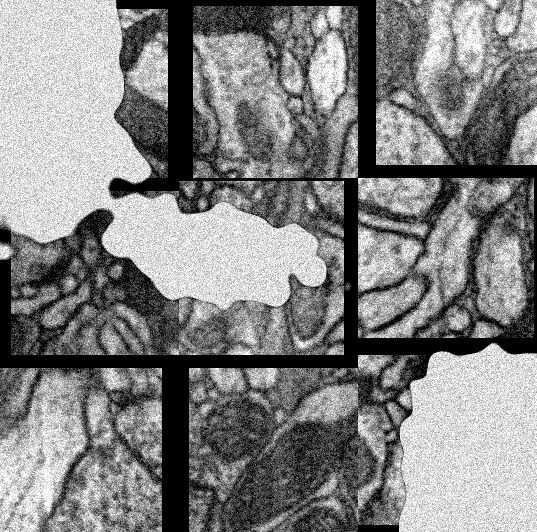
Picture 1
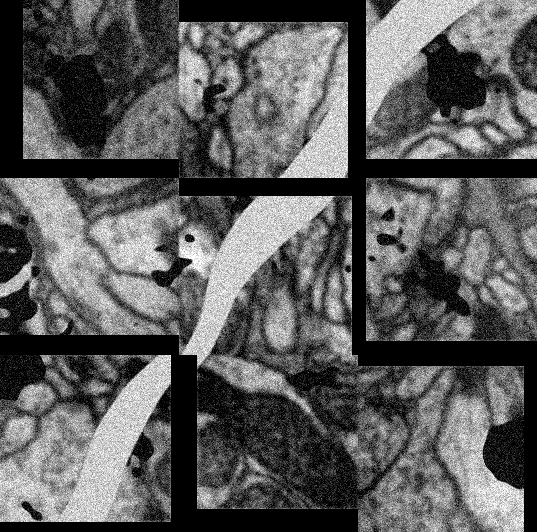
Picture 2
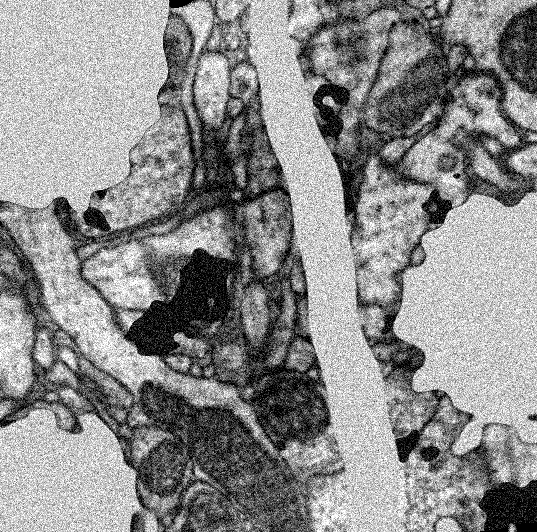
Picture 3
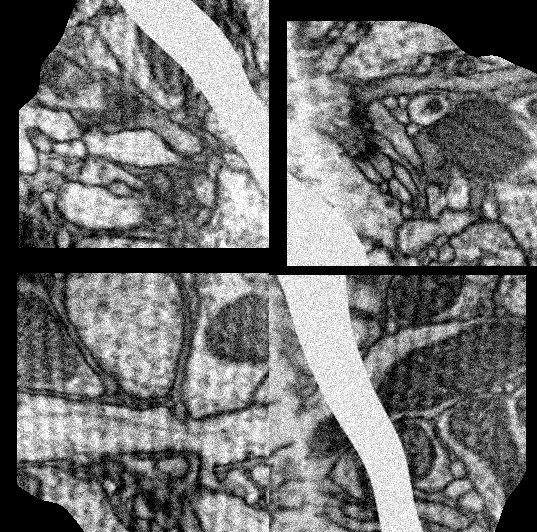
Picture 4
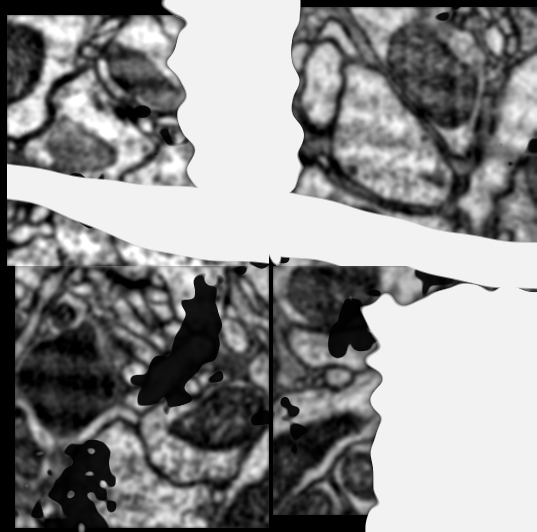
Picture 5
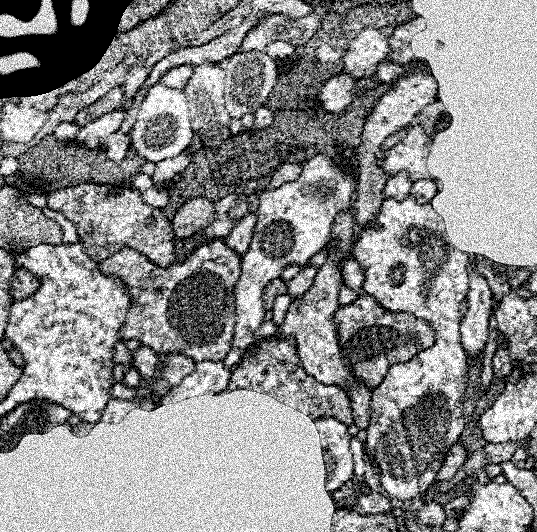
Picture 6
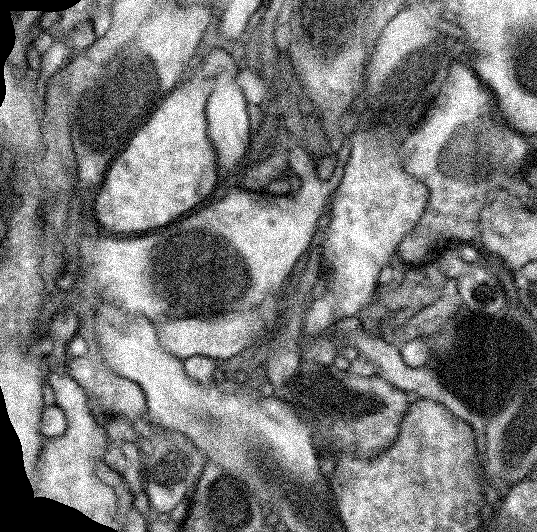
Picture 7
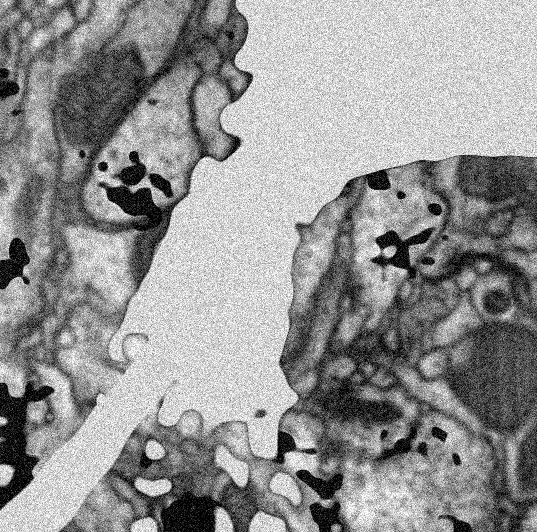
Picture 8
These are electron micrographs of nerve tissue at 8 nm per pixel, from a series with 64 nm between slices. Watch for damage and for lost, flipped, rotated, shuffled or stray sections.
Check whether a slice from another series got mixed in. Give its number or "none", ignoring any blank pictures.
6

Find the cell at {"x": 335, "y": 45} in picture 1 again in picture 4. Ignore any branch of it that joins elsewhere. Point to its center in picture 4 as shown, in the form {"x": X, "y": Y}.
{"x": 90, "y": 207}

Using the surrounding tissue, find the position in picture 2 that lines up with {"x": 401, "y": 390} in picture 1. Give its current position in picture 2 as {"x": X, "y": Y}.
{"x": 101, "y": 377}

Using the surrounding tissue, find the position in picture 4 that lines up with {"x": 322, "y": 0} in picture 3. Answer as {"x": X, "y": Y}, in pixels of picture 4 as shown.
{"x": 47, "y": 102}

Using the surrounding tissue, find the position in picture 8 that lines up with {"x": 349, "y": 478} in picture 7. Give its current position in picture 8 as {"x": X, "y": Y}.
{"x": 352, "y": 480}

